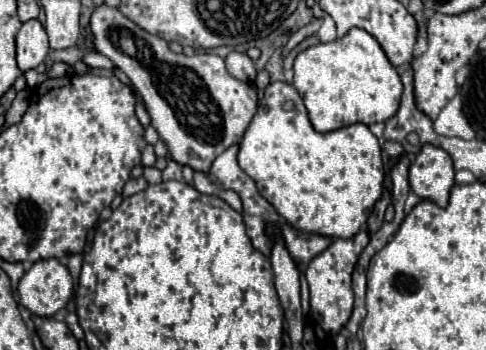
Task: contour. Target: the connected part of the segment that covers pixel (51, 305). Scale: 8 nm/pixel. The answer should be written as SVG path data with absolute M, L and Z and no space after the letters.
M55 257L35 261L19 281L19 295L21 305L33 315L51 317L63 309L73 295L71 273Z

